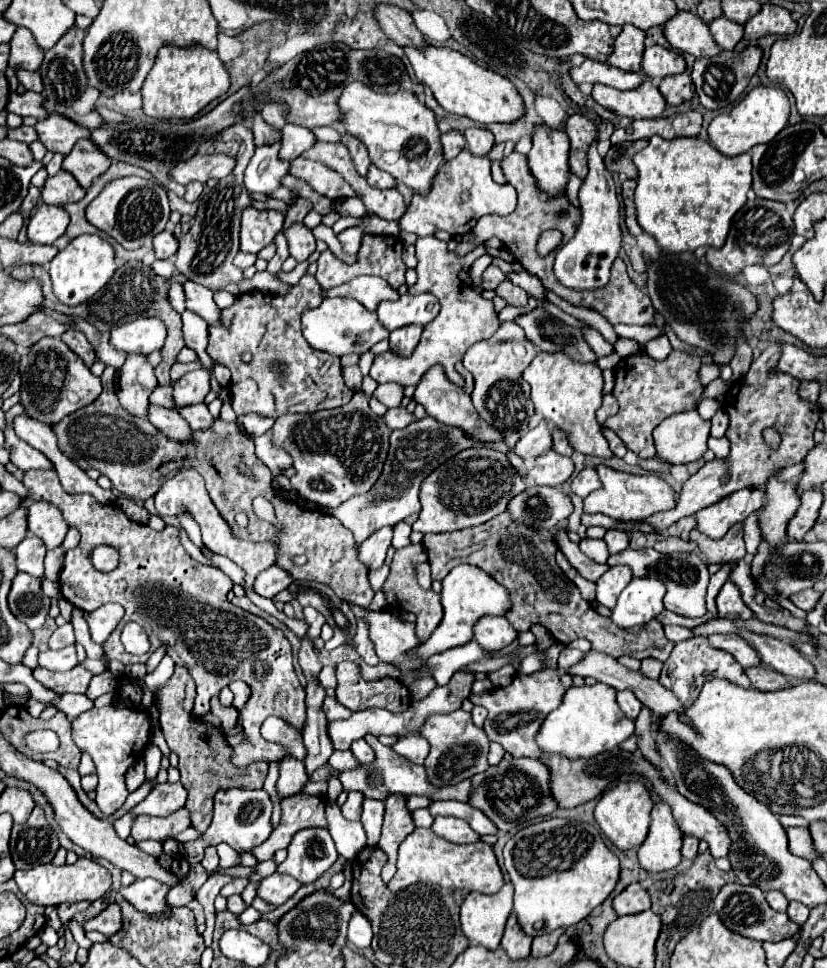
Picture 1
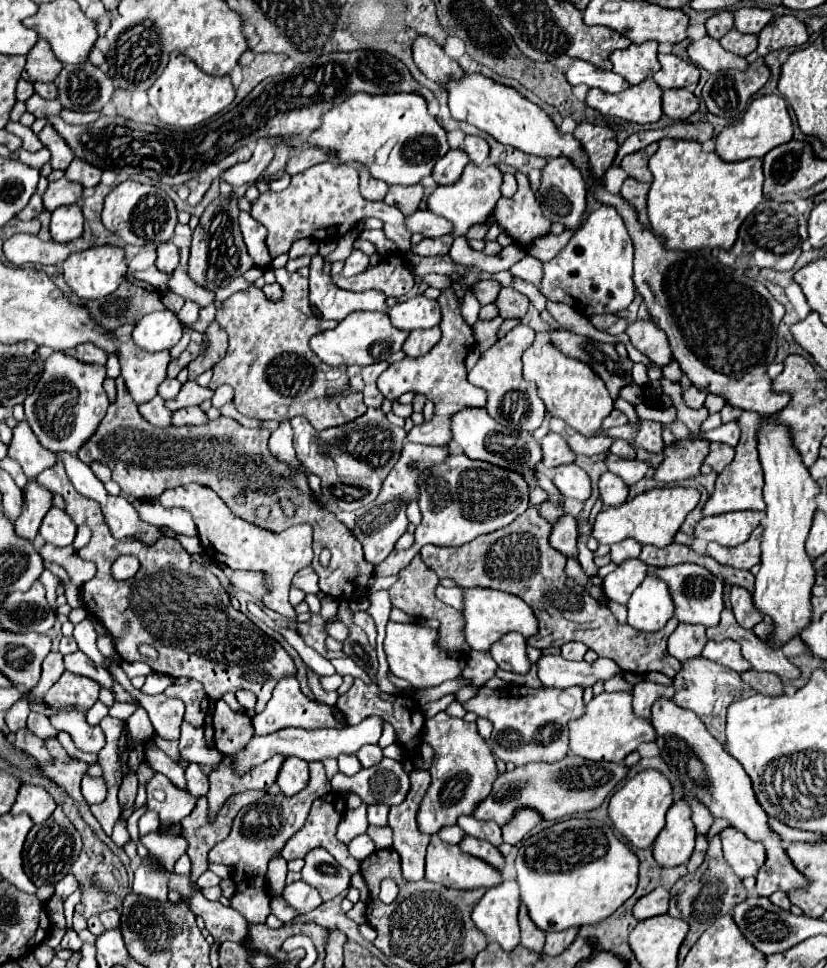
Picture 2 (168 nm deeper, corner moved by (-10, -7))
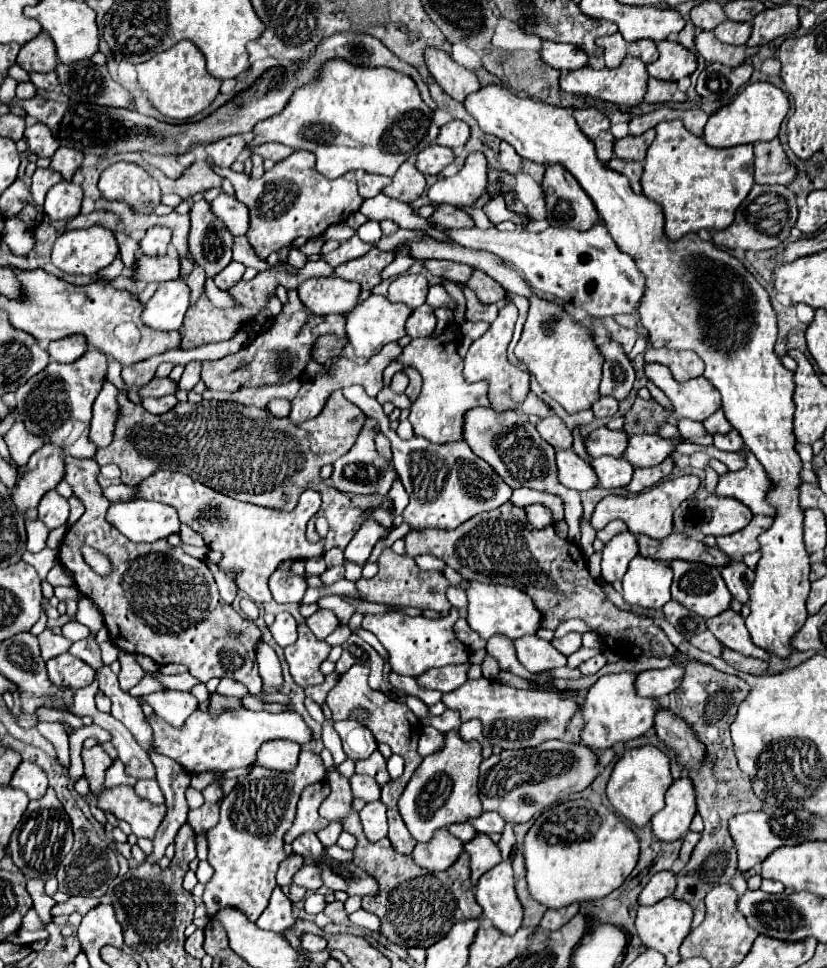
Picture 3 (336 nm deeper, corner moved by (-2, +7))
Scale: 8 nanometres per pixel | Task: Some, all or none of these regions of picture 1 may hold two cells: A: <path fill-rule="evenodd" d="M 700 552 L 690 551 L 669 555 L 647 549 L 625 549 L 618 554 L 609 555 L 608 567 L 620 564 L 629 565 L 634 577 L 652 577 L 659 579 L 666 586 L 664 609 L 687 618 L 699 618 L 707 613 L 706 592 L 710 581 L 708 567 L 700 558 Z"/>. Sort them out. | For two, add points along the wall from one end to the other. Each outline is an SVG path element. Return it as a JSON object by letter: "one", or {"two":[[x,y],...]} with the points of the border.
{"A":"one"}

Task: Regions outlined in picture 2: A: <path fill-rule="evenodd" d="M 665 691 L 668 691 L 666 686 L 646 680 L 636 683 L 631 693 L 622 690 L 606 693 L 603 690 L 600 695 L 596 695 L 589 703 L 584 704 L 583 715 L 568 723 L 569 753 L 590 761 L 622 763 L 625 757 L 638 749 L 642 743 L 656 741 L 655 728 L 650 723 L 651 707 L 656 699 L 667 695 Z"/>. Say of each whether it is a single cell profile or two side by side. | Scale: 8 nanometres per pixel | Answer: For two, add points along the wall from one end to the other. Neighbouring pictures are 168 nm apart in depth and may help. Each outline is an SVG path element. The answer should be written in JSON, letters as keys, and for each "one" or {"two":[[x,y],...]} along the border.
{"A":{"two":[[632,692],[632,711],[637,716],[649,721]]}}

